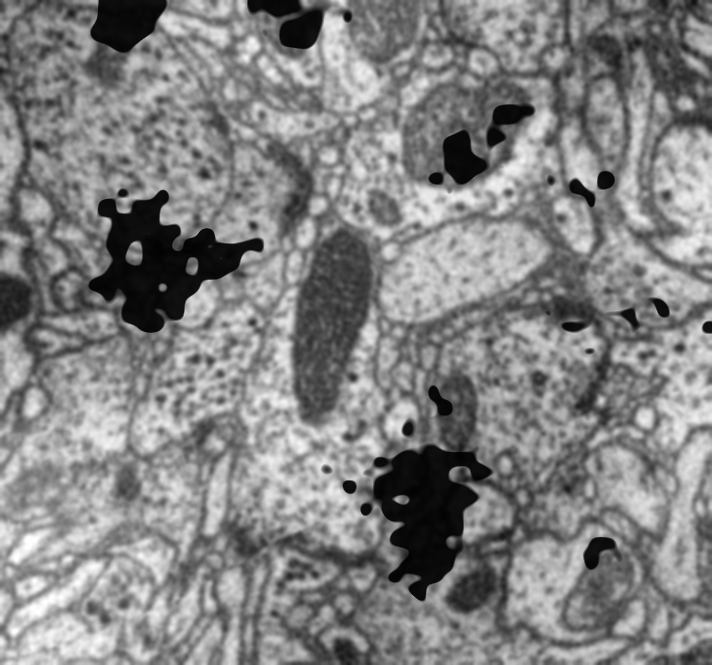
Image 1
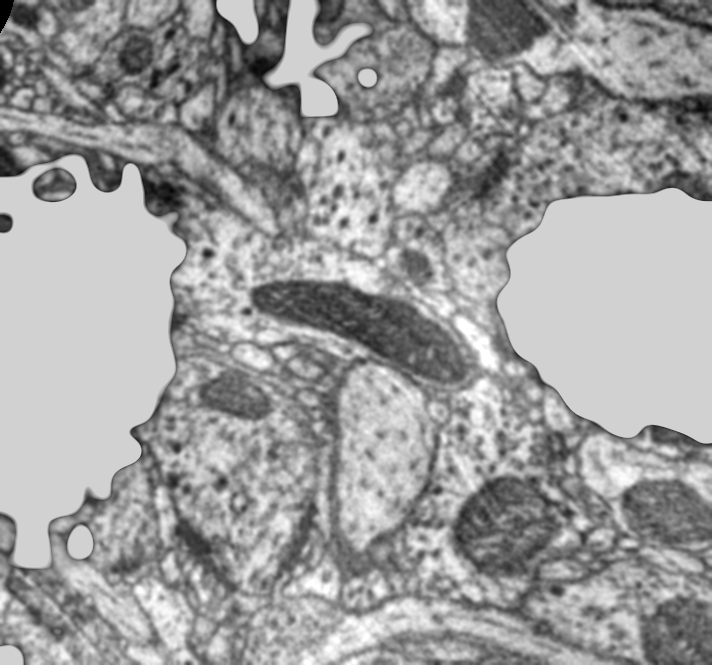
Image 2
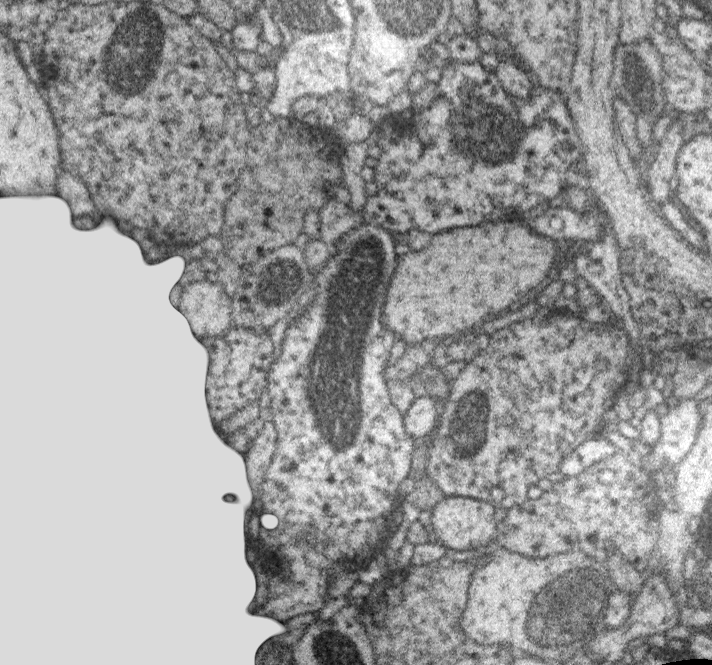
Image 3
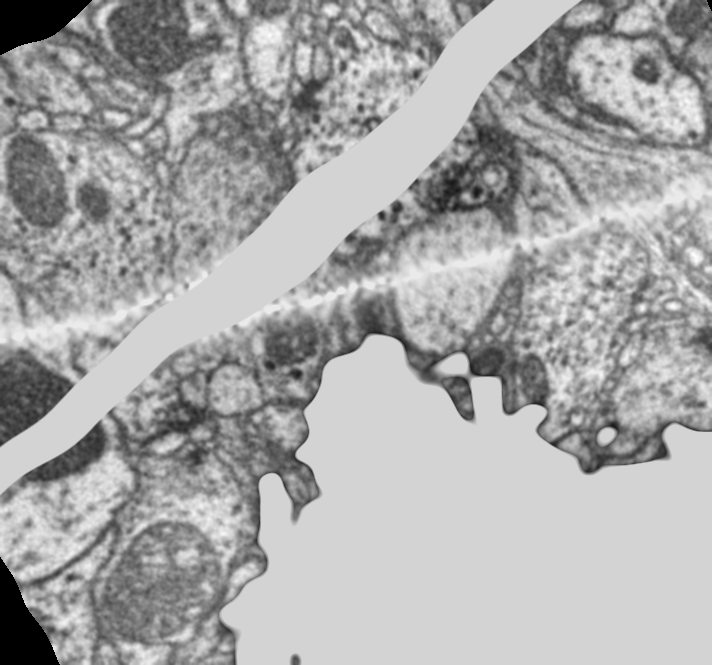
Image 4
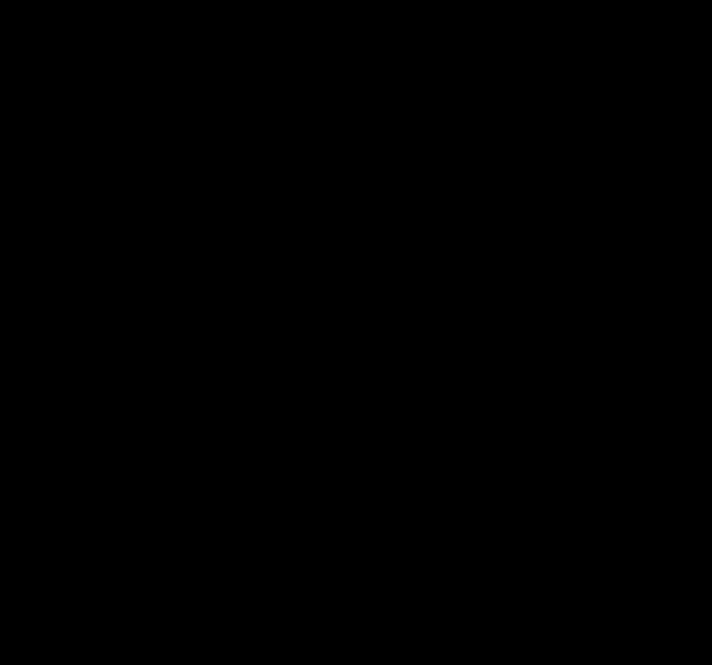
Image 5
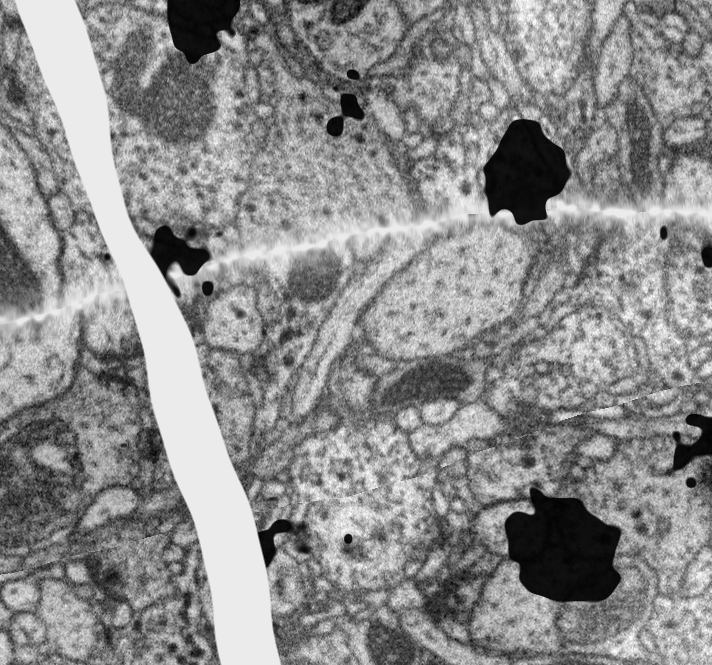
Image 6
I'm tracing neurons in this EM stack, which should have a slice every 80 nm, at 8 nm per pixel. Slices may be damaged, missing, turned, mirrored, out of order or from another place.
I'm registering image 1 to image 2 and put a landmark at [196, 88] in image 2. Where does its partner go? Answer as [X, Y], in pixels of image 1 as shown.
[146, 562]

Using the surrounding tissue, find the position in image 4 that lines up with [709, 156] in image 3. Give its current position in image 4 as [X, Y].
[592, 49]

